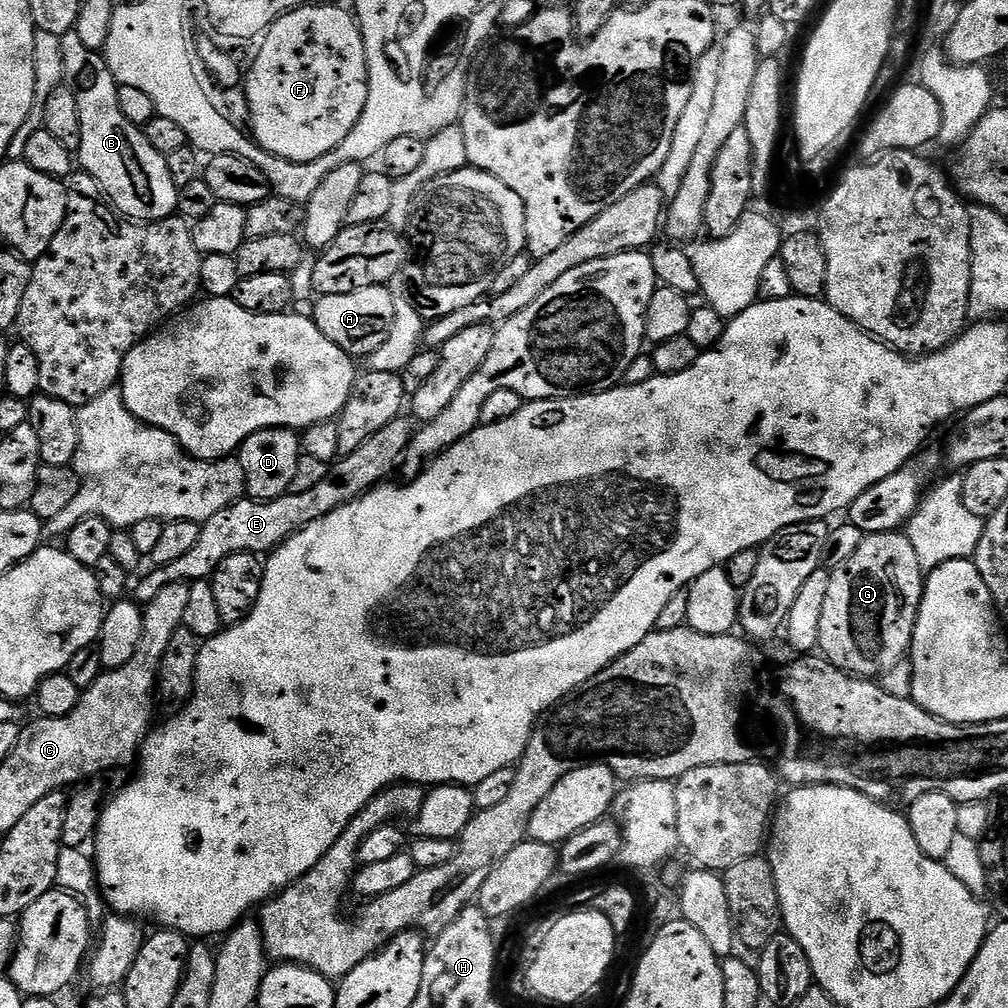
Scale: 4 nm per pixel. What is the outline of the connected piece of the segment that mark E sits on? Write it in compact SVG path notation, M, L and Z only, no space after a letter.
M404 418L394 419L386 426L382 426L378 434L362 442L358 450L341 455L310 491L289 491L276 500L241 498L236 503L226 506L226 510L218 510L214 518L200 524L198 543L192 547L190 554L178 558L178 562L153 567L151 569L153 572L149 576L142 577L137 584L135 581L135 599L147 602L153 600L163 588L171 584L179 584L181 581L207 580L216 571L222 558L230 554L271 553L293 534L310 526L310 522L330 514L335 508L341 508L343 504L348 504L351 500L364 495L365 492L371 492L373 488L383 485L391 477L388 475L391 474L392 467L399 462L400 455L409 451L413 431L413 425L408 425Z

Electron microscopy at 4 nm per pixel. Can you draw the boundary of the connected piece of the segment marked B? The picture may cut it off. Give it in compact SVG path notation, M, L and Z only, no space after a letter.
M74 30L61 39L60 45L64 51L65 73L76 79L74 91L82 122L79 167L81 164L100 183L101 190L109 196L111 207L121 217L137 222L168 219L177 211L178 189L170 178L167 159L154 150L147 135L122 114L118 106L120 85L108 69L107 59L100 52L82 46L82 38Z

